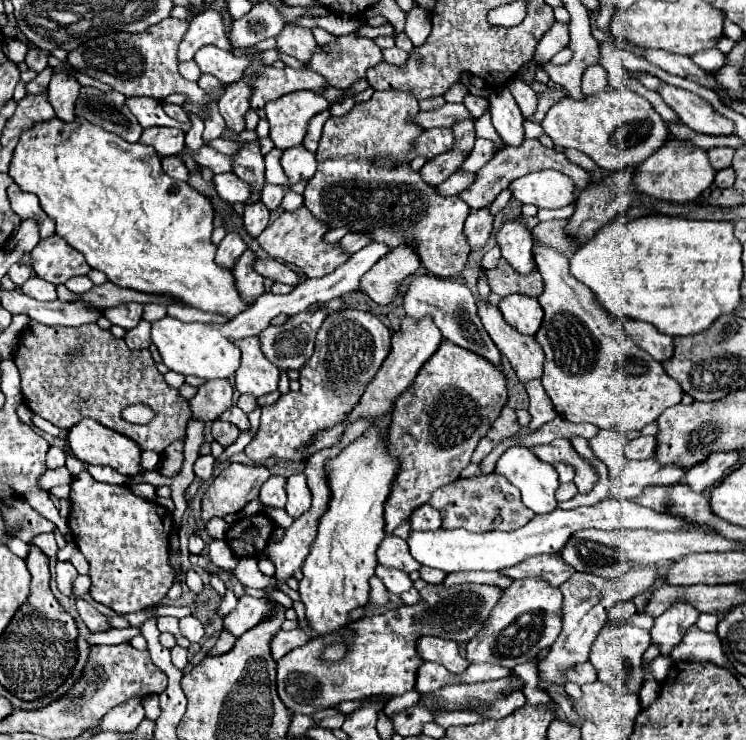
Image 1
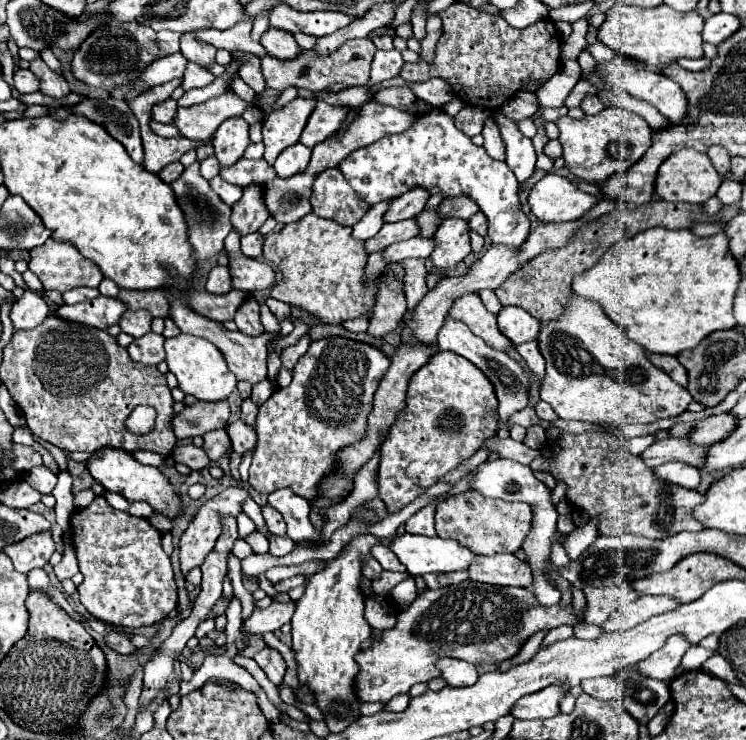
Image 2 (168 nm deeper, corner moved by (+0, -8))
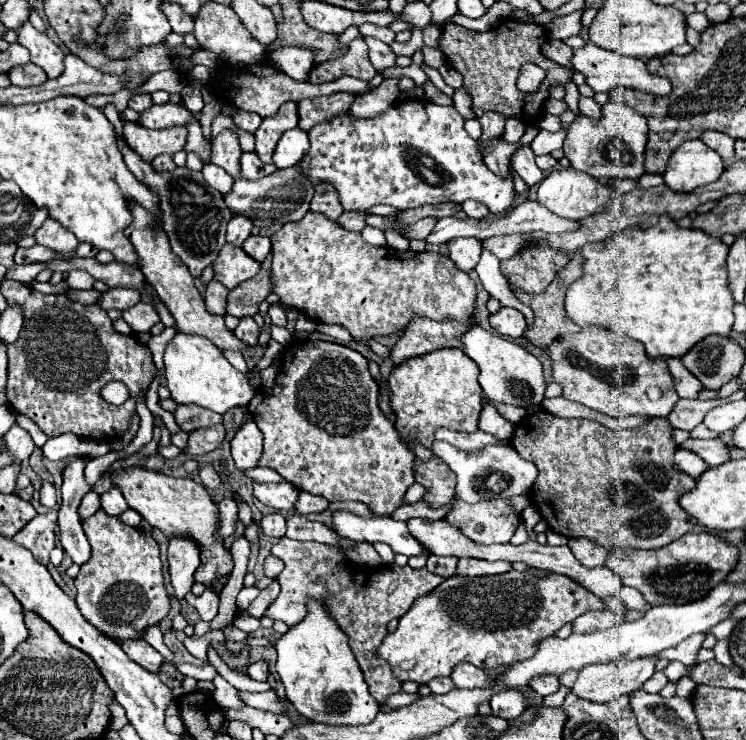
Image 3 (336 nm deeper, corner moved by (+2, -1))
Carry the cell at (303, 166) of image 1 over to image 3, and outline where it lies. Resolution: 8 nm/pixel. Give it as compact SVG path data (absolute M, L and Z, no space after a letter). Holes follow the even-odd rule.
M295 127L283 133L283 137L277 143L273 163L283 169L283 167L295 167L309 151L309 135L307 131Z

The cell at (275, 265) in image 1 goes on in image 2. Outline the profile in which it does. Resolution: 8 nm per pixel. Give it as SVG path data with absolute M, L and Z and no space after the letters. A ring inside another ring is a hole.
M235 228L225 238L225 250L229 254L233 288L245 290L245 292L259 292L259 290L273 288L277 284L275 270L265 262L243 256L239 250L239 238L241 234Z

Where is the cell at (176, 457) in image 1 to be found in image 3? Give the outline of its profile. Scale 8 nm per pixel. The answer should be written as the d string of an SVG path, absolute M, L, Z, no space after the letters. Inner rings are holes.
M179 405L175 409L175 421L179 425L181 431L195 431L195 429L201 429L201 427L209 427L209 425L217 425L223 421L221 415L217 415L215 411L209 411L209 409L201 409L197 405Z

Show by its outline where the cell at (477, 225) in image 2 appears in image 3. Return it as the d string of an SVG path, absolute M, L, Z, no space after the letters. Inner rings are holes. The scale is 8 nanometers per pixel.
M471 199L461 203L461 209L467 213L467 217L473 217L473 219L485 219L489 215L489 209L483 203L477 203Z

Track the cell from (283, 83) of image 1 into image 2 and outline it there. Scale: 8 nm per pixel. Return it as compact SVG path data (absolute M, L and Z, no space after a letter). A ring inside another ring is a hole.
M233 90L223 92L221 96L209 98L203 104L195 104L189 108L179 108L175 116L175 126L189 140L205 142L215 134L219 124L229 116L241 116L249 106L259 106L261 94L255 94L251 102L237 96Z

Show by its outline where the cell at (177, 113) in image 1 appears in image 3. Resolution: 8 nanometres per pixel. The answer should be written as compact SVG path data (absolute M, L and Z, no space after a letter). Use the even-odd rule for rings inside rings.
M147 93L131 95L131 99L129 99L129 103L127 103L127 107L129 107L129 109L133 109L133 111L137 111L137 113L141 113L141 111L149 109L151 105L153 105L153 103L151 103L151 95L147 95Z

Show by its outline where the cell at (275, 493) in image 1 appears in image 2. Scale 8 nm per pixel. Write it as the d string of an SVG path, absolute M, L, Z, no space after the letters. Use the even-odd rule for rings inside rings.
M265 504L261 510L263 510L263 518L265 518L265 522L267 522L267 530L269 530L271 534L283 536L285 530L287 530L287 526L285 526L283 516L279 514L279 510L275 510L275 508L269 506L269 504Z

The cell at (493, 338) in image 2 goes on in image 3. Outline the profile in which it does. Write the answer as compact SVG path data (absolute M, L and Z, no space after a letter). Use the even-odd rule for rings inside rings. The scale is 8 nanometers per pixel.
M307 213L301 221L283 225L273 237L273 293L299 309L311 321L345 327L353 339L375 339L403 331L413 317L467 321L475 315L475 283L455 263L435 251L395 251L369 245L361 233L349 233L321 213Z

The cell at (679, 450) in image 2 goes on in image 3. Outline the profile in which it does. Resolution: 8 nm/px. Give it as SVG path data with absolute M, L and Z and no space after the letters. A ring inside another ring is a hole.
M687 439L683 447L693 449L701 459L707 461L709 467L717 467L729 461L729 445L717 439Z

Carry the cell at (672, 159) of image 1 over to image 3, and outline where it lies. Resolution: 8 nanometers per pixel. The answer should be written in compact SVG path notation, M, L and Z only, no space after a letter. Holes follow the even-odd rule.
M693 139L693 141L681 143L681 147L677 147L677 151L673 151L673 155L669 159L669 167L665 169L663 177L665 177L665 185L673 191L693 191L697 187L713 183L723 171L725 171L725 163L719 157L719 153L713 151L711 147L707 147L701 139Z

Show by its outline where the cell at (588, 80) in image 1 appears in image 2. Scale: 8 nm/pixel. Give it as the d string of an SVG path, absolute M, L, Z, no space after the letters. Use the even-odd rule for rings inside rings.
M589 94L589 96L585 96L585 98L583 98L581 108L583 108L583 112L585 112L585 114L597 114L597 112L599 112L599 110L603 110L605 106L599 102L599 98L597 98L595 94Z

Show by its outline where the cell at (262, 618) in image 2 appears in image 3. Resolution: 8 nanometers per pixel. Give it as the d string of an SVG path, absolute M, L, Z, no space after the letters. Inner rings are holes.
M281 537L279 543L273 545L271 553L275 557L279 557L279 559L285 561L285 569L277 577L279 585L281 585L281 593L275 599L275 603L271 603L271 607L267 609L267 615L271 619L279 619L279 621L287 623L289 627L295 627L307 615L307 601L309 599L323 601L329 607L331 617L337 621L337 625L341 627L341 631L347 635L349 647L353 649L353 653L357 657L357 663L359 663L359 667L363 671L365 683L369 685L369 693L373 695L373 699L379 705L383 705L389 695L399 693L401 691L401 681L393 675L391 665L385 659L379 657L377 647L379 647L379 643L387 635L387 623L391 619L401 619L409 611L409 607L413 605L415 599L431 593L445 579L429 573L427 569L411 569L409 565L399 567L395 563L393 565L379 565L379 567L371 567L371 569L369 567L355 567L355 565L349 565L347 563L347 557L345 557L345 553L339 547L323 545L323 543L313 543L313 541L293 541L293 539L287 539L287 537Z

